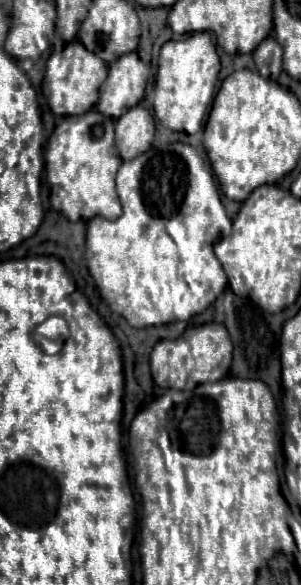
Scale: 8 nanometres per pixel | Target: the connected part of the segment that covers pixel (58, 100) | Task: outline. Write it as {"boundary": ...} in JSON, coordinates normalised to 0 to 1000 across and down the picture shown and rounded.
{"boundary":[[[233,72],[199,91],[176,91],[153,109],[140,150],[159,164],[159,179],[179,195],[279,195],[326,171],[326,150],[352,137],[359,109],[319,92],[299,92],[266,72]]]}

